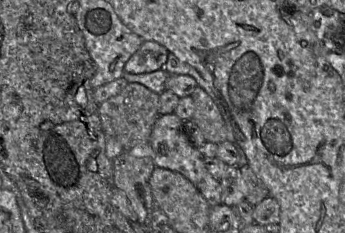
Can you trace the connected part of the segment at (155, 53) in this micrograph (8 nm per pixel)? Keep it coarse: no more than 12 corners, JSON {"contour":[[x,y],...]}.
{"contour":[[144,41],[124,71],[132,74],[163,69],[169,51]]}

